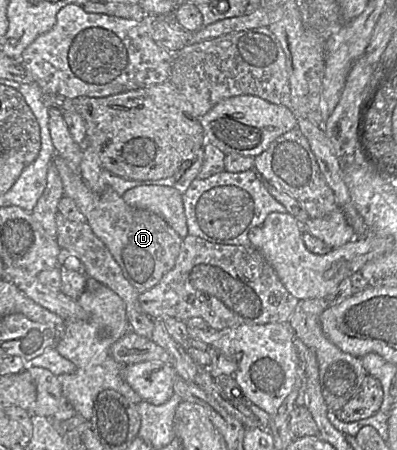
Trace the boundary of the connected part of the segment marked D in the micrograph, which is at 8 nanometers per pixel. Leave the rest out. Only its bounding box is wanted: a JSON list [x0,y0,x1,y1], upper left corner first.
[52,156,183,294]

